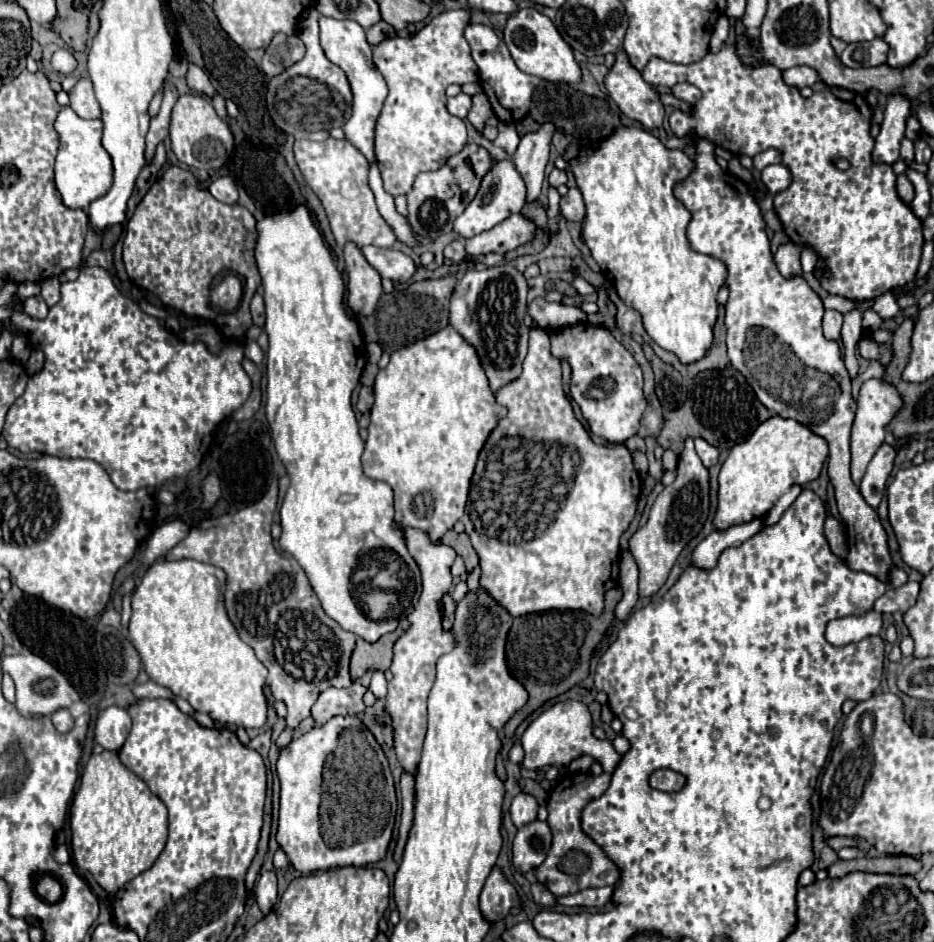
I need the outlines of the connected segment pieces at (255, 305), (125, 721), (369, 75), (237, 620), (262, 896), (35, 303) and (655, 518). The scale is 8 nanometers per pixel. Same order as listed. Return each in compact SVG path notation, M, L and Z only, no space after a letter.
M256 292L252 302L250 302L250 312L252 312L252 322L256 326L264 326L264 300L262 300L262 294Z
M110 706L98 714L94 738L102 748L118 750L124 744L128 732L130 732L130 726L132 726L132 720L130 720L128 712L124 708Z
M320 16L320 44L324 48L324 54L328 56L330 62L334 62L336 66L340 66L346 76L348 82L352 86L352 94L354 94L354 114L348 120L348 124L344 126L346 138L368 158L368 162L374 156L374 126L376 126L376 118L382 110L382 104L388 96L388 88L386 82L382 78L382 74L378 72L376 64L372 62L372 46L366 42L366 30L360 28L360 24L356 24L354 20L336 20L336 18L328 18L328 16Z
M272 480L268 492L258 500L256 504L250 504L236 514L224 514L218 518L208 518L190 528L188 536L176 544L164 558L166 560L182 560L192 558L206 564L220 566L226 572L226 590L224 590L224 606L228 612L230 622L238 630L240 638L254 648L258 660L268 668L266 684L270 686L276 700L286 702L288 714L286 714L286 726L276 740L276 748L286 748L294 736L296 726L310 716L310 710L318 696L328 688L346 688L352 684L348 674L350 656L356 644L356 636L352 632L344 632L330 616L324 614L320 608L320 602L300 568L300 564L294 558L286 558L280 552L276 552L270 536L272 518L278 506L278 480Z
M262 872L256 880L256 902L264 914L268 914L278 898L276 890L276 874L274 872Z
M30 296L24 300L24 312L32 318L44 318L48 314L48 306L40 296Z
M692 438L686 440L684 452L678 458L678 476L676 480L666 486L656 502L650 508L648 522L634 532L630 538L630 554L634 556L638 564L638 594L640 598L650 598L654 596L666 582L678 554L682 548L700 532L702 524L706 522L708 516L708 470L700 464L700 458L696 456Z

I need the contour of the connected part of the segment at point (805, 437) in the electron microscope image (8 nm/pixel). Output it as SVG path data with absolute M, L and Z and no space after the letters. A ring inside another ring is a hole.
M780 416L766 420L764 424L760 424L760 428L756 428L756 432L744 444L738 444L730 450L728 458L724 460L724 464L720 468L720 474L718 474L718 510L716 510L716 516L712 520L714 530L728 530L730 526L746 524L754 518L768 514L774 508L774 504L780 500L780 496L792 484L804 486L804 484L816 480L822 472L826 456L828 456L826 440L812 434L802 424L796 424L796 420L784 420Z

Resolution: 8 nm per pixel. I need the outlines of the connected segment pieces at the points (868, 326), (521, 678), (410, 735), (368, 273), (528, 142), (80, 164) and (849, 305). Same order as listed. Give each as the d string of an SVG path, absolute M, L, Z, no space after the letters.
M874 310L862 312L862 328L864 328L864 332L874 332L874 330L880 328L880 324L882 324L882 318Z
M612 588L606 592L606 606L604 612L596 618L582 610L550 610L538 614L526 614L514 618L508 640L506 640L506 664L512 678L516 678L528 692L528 702L522 706L504 726L506 738L512 738L518 724L538 710L550 698L570 690L572 686L580 684L590 674L590 658L594 646L602 640L608 626L614 620L614 606L622 598L620 588Z
M408 528L406 546L420 568L422 594L416 604L416 610L408 616L412 626L394 644L394 660L390 666L394 678L388 682L384 712L390 716L390 724L394 730L394 750L398 762L404 768L404 772L414 776L420 762L422 740L426 736L426 700L430 688L434 686L436 662L442 654L452 652L452 648L456 646L456 634L452 628L450 630L442 628L442 612L440 612L440 600L452 588L450 566L456 558L456 552L450 546L428 544L428 536L424 536L424 532L416 532L416 528Z
M354 242L344 244L344 260L348 274L348 306L356 316L368 316L374 312L382 294L380 274L366 262Z
M540 128L538 132L526 134L514 154L516 170L526 184L526 204L540 198L540 186L550 154L550 140L552 132L548 132L548 128Z
M64 106L58 112L58 118L54 122L54 128L60 136L60 148L54 164L54 176L56 176L56 188L68 208L82 208L86 210L88 204L108 192L112 186L112 158L102 148L102 124L100 120L84 120L76 116L76 112L70 106Z
M826 296L822 302L824 302L826 308L832 308L832 310L836 310L840 314L846 314L846 312L850 312L850 310L854 310L858 306L852 300L846 300L842 296Z

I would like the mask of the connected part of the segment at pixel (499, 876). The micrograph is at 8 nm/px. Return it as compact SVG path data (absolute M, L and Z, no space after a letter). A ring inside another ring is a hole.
M494 868L480 894L482 916L492 924L496 920L502 920L512 906L520 906L520 898L514 886L504 878L504 874Z

